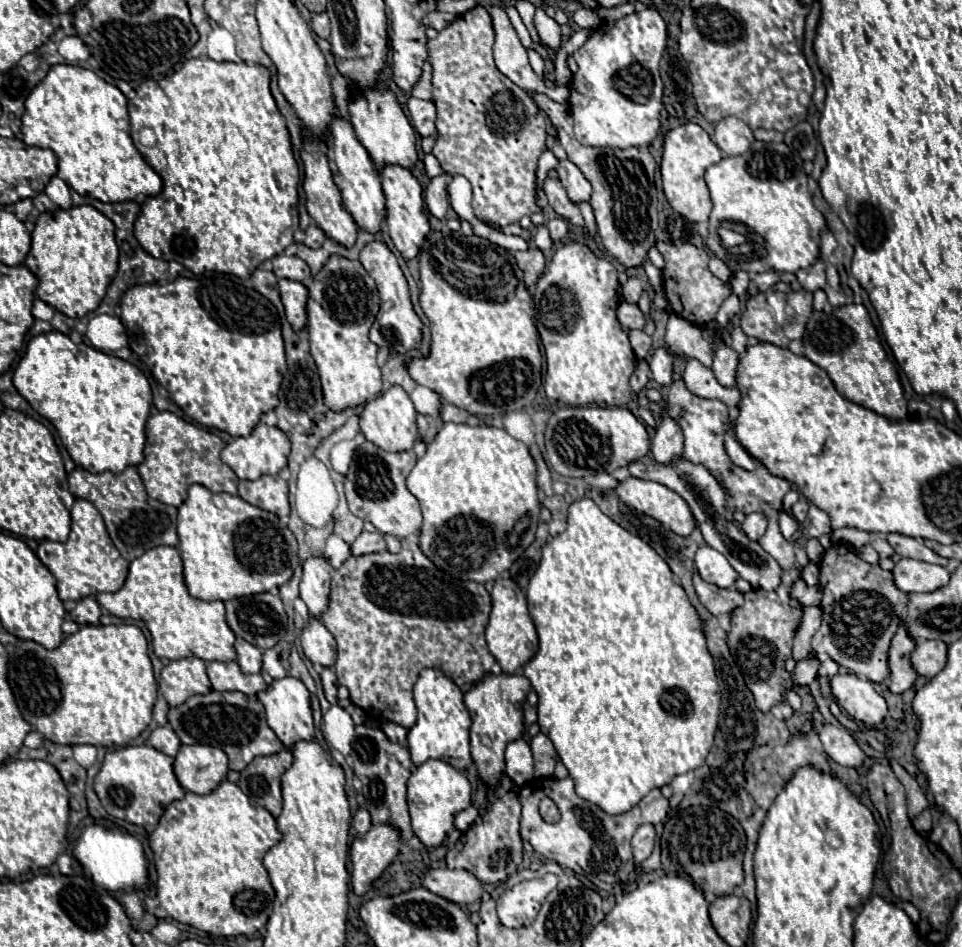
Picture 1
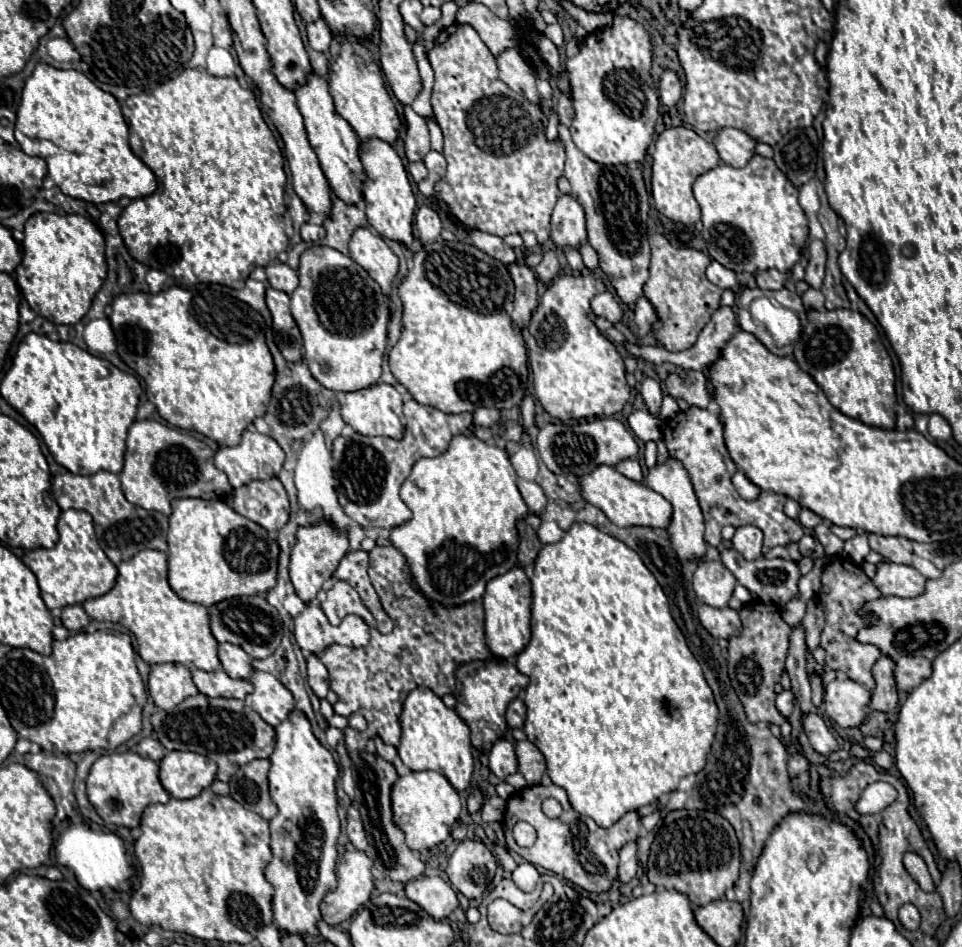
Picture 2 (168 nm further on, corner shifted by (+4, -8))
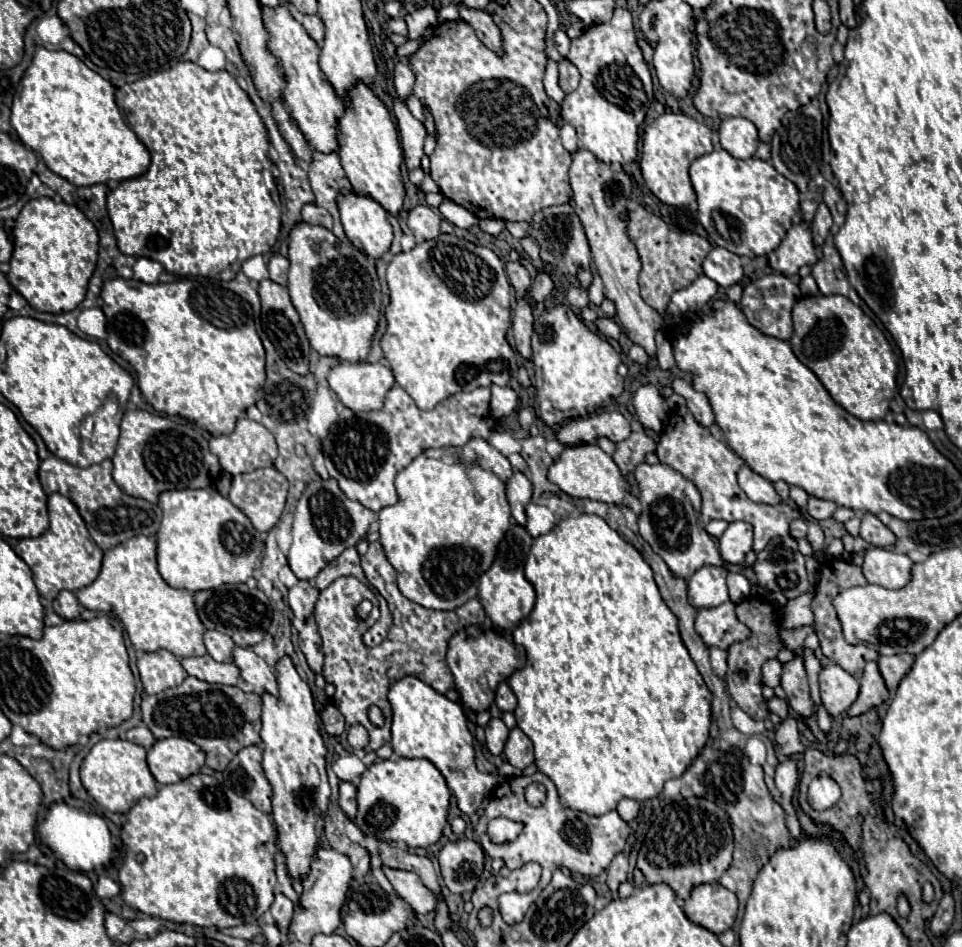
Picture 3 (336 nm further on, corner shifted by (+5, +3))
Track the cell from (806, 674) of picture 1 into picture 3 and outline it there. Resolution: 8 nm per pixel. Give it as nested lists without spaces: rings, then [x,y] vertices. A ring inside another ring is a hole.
[[[772,697],[772,699],[768,701],[768,709],[770,709],[772,713],[776,713],[780,719],[786,719],[786,717],[788,717],[788,703],[782,701],[782,699],[778,699],[778,697]]]

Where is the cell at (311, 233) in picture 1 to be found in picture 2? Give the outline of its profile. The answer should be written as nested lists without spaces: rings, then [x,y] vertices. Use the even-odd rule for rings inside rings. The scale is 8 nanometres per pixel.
[[[307,222],[307,224],[303,224],[303,228],[301,228],[301,238],[303,238],[307,244],[321,242],[321,240],[325,238],[325,228],[319,226],[319,224]]]

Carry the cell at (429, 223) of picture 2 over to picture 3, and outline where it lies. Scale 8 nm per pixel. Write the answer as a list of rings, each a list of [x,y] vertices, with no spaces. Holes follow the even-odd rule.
[[[418,205],[408,213],[406,225],[416,237],[416,241],[422,243],[428,239],[436,239],[440,235],[440,221],[442,221],[440,215],[432,207]]]

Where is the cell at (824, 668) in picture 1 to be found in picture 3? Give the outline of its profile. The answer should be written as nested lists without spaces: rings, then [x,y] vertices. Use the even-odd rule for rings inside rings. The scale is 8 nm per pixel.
[[[814,625],[802,627],[802,629],[780,629],[780,641],[784,647],[788,647],[790,651],[796,651],[804,645],[804,639],[808,637],[808,633],[816,632]]]

